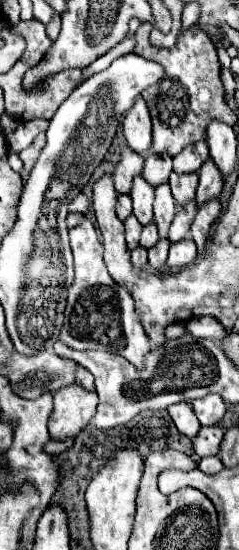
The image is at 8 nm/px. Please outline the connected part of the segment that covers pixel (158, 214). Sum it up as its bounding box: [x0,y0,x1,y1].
[155,183,175,239]

